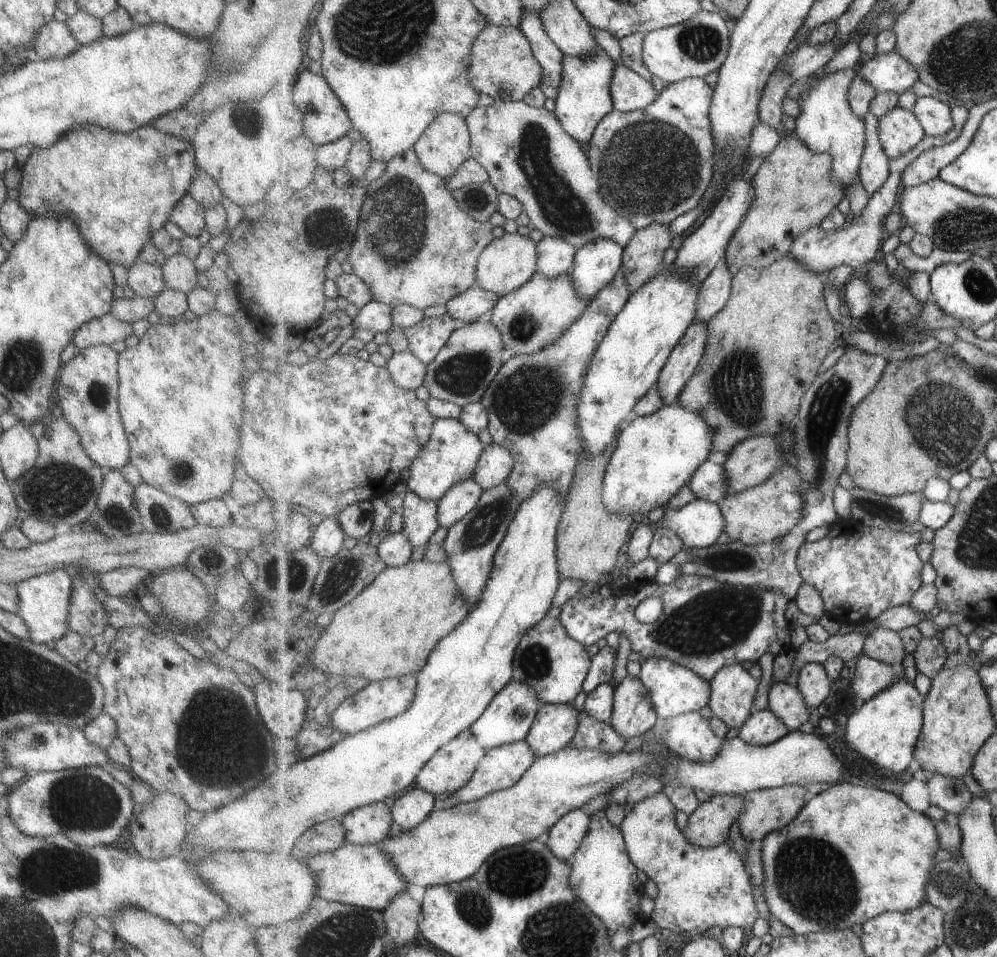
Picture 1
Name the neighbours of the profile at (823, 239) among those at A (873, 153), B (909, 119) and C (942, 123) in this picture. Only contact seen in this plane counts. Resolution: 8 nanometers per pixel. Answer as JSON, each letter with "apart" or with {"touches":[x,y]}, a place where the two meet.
{"A":{"touches":[887,179]},"B":{"touches":[910,149]},"C":{"touches":[949,130]}}

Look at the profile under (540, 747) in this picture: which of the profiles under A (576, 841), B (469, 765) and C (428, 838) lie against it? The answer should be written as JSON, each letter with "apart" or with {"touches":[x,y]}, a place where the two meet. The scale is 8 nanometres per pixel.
{"A":"apart","B":"apart","C":{"touches":[554,751]}}

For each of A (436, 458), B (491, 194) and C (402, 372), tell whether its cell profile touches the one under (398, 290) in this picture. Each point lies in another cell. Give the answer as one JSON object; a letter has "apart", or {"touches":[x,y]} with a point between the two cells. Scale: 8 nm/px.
{"A":"apart","B":{"touches":[467,209]},"C":"apart"}

